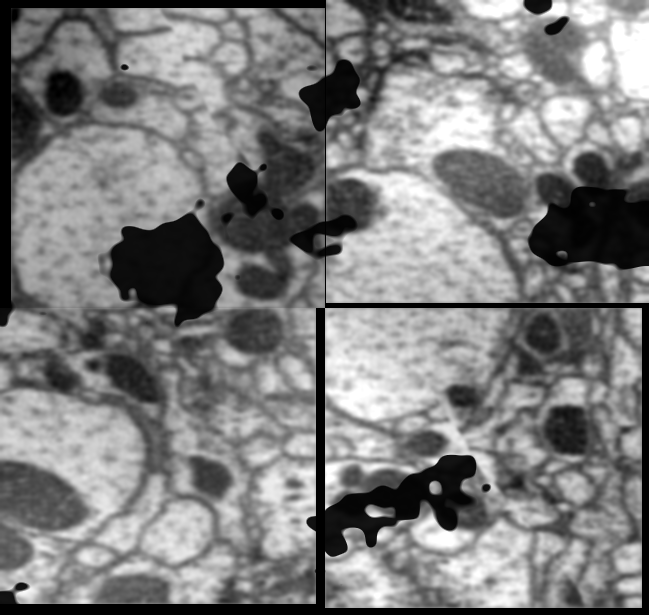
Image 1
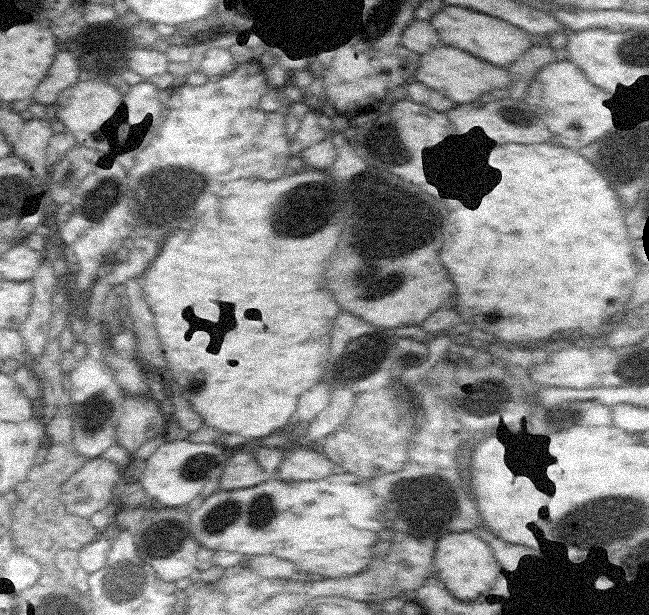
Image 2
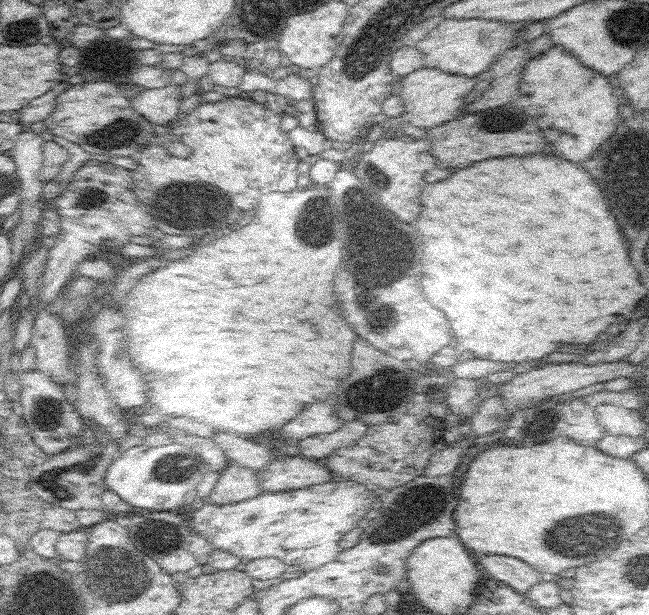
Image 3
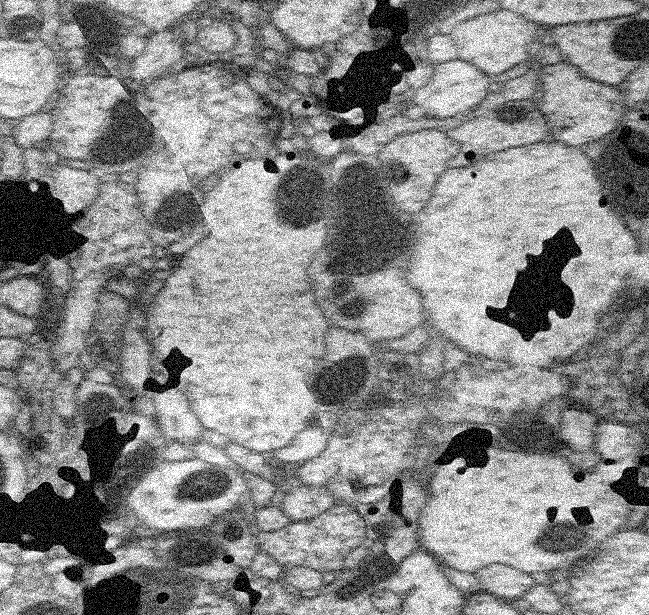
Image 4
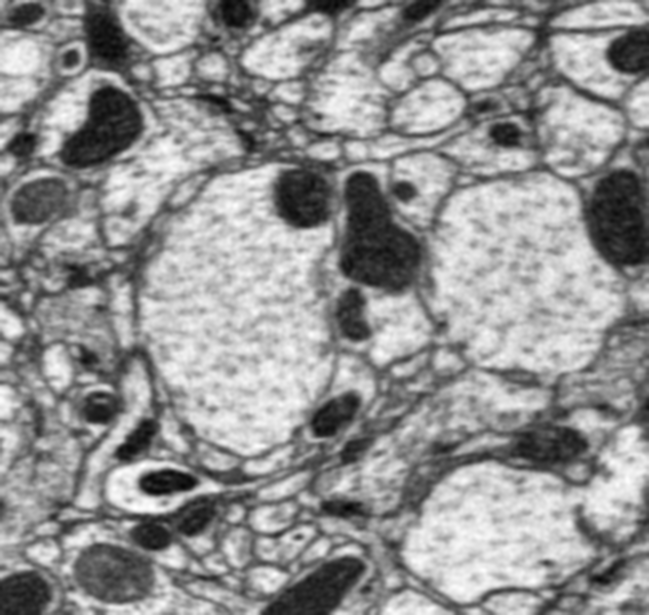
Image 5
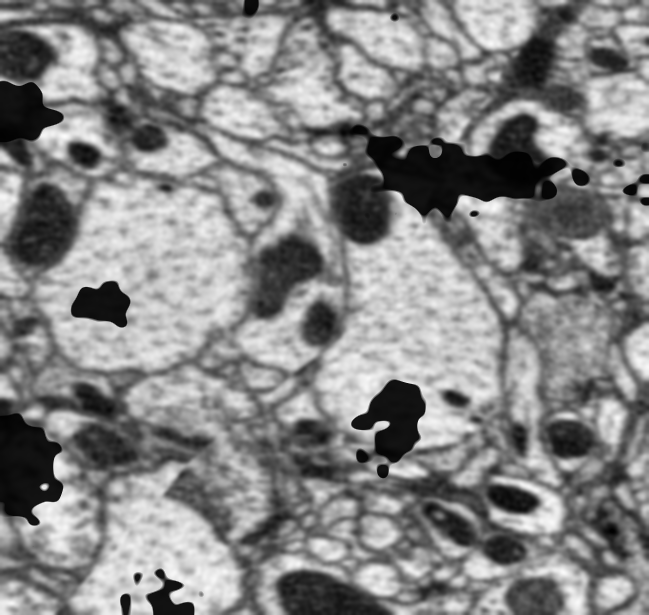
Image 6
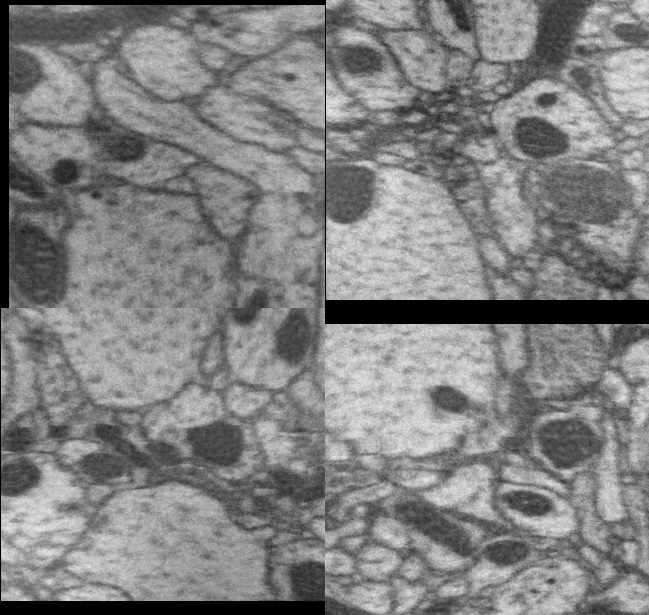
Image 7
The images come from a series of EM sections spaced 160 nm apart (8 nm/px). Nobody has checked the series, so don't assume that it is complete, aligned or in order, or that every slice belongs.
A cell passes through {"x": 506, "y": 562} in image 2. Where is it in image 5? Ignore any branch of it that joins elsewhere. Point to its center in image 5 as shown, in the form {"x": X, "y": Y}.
{"x": 511, "y": 607}

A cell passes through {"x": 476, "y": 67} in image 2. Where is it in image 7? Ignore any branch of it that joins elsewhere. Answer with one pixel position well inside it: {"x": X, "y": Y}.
{"x": 245, "y": 119}

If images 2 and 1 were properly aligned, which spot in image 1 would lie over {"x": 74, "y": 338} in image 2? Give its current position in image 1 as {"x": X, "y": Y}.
{"x": 589, "y": 353}

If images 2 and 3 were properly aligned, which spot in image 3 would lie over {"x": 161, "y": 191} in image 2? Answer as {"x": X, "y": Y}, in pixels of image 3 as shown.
{"x": 193, "y": 196}

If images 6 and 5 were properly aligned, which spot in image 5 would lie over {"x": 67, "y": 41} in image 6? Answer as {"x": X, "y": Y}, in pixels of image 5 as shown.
{"x": 582, "y": 50}

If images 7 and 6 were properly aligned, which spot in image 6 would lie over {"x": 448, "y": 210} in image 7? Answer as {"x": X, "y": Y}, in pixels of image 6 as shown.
{"x": 444, "y": 247}

